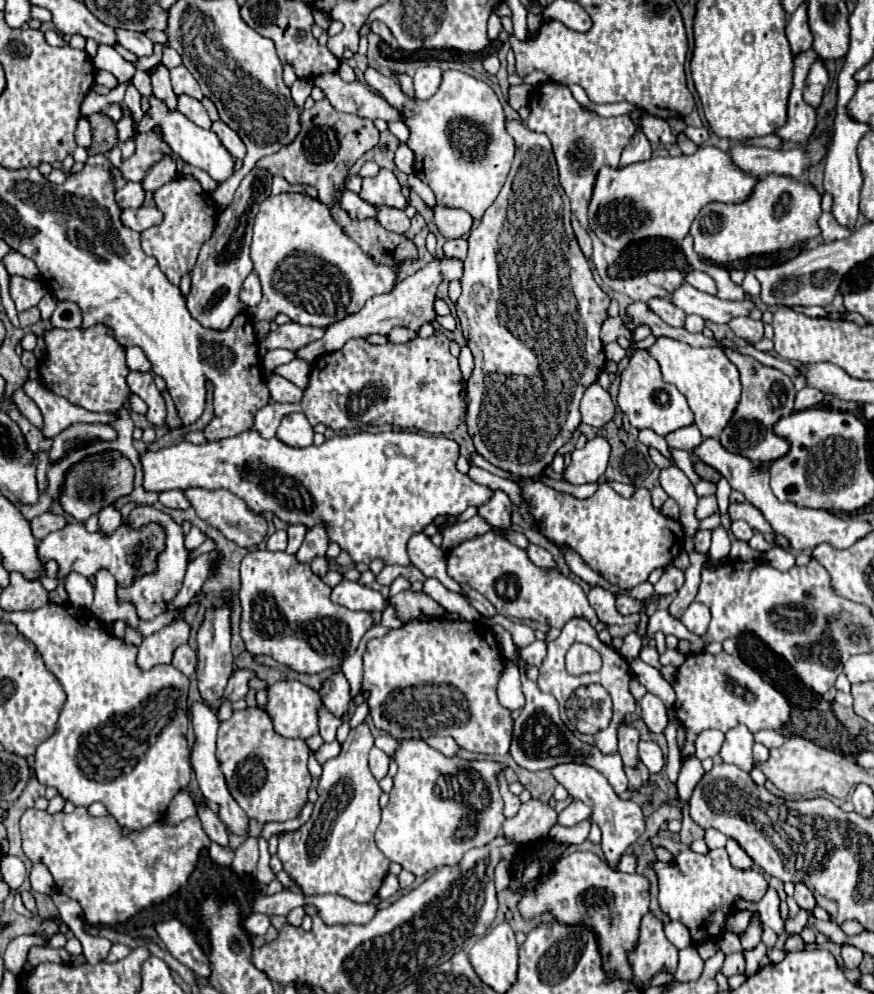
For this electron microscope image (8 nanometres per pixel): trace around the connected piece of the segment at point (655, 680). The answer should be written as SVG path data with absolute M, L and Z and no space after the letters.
M635 657L635 659L631 661L631 673L633 673L635 679L639 679L639 681L647 687L649 693L657 695L667 707L673 707L673 701L675 701L673 687L671 687L671 683L667 683L667 681L661 677L659 669L655 669L655 667L643 663L639 657Z

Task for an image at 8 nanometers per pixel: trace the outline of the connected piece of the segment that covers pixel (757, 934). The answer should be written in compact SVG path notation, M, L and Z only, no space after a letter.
M755 919L755 921L747 927L745 935L741 937L743 951L751 951L751 949L755 949L755 947L759 945L759 941L761 941L761 929L759 929L759 919Z

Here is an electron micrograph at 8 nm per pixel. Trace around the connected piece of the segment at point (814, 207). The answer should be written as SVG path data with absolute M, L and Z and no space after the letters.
M775 175L759 179L751 195L741 203L719 203L713 201L701 209L691 225L691 237L695 251L717 265L727 265L735 259L749 255L773 253L789 249L795 243L821 235L817 219L821 215L821 195L809 181Z

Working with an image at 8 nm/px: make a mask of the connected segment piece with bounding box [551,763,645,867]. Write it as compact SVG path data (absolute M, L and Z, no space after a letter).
M577 763L555 765L551 769L551 773L573 797L577 797L577 799L585 801L587 805L591 805L591 809L593 809L591 819L603 831L601 847L603 847L603 853L607 857L607 865L615 867L617 861L621 859L623 851L627 847L631 847L635 843L635 839L645 831L645 817L643 817L639 805L635 805L633 801L619 799L617 793L613 791L613 787L609 785L609 781L605 781L605 777L601 777L601 773L597 773L597 769L589 769L589 765L577 765Z

